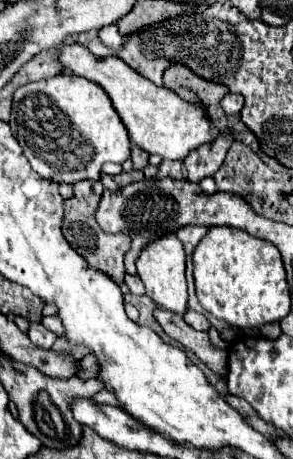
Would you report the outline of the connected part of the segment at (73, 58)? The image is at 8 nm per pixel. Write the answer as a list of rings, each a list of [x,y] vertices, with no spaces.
[[[65,43],[59,57],[67,71],[95,81],[107,91],[113,107],[129,131],[131,143],[139,145],[147,153],[161,155],[163,159],[183,161],[193,149],[215,141],[215,135],[211,133],[211,119],[203,107],[185,101],[165,87],[157,87],[133,71],[119,57],[95,57],[87,47],[79,43]]]

